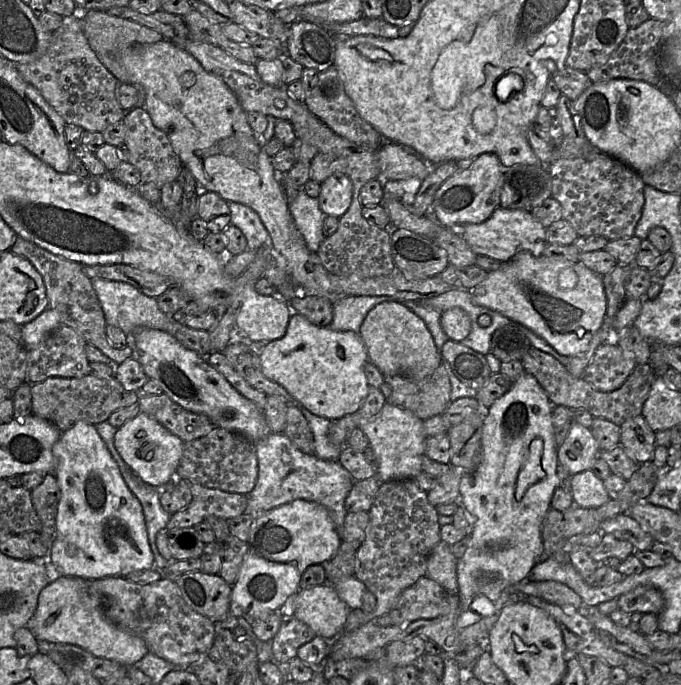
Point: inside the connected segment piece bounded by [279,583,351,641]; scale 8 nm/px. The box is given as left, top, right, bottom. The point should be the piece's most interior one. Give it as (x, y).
(321, 608)

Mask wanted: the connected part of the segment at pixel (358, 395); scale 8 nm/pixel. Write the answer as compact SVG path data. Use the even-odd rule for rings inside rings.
M300 313L291 315L285 335L270 341L260 353L260 359L265 377L283 386L320 417L338 419L354 413L369 392L365 374L368 353L359 333L316 326Z

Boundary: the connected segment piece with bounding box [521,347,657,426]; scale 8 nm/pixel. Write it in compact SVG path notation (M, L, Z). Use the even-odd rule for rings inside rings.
M530 347L522 358L525 372L536 378L554 406L584 409L593 417L603 418L621 426L625 421L642 414L651 386L657 377L649 363L637 365L624 384L612 392L600 392L582 378L573 377L552 355Z

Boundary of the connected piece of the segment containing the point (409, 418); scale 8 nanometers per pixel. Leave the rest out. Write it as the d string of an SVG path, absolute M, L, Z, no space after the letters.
M386 402L380 412L360 428L368 437L370 447L377 458L376 476L382 483L414 479L422 472L422 458L428 437L424 431L423 420L412 411Z

